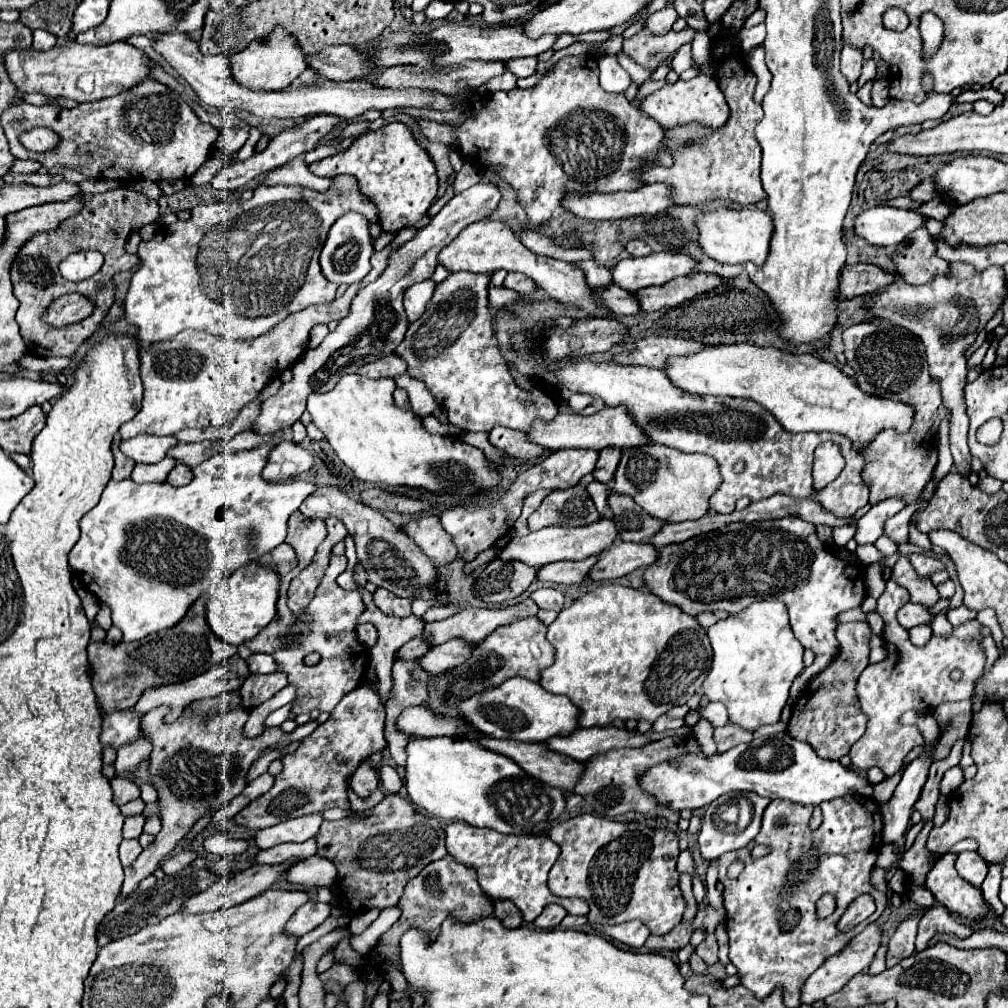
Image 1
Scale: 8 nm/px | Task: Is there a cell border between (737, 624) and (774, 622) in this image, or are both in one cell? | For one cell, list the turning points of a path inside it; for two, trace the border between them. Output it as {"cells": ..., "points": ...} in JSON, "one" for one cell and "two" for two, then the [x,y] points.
{"cells":"one","points":[[759,632]]}

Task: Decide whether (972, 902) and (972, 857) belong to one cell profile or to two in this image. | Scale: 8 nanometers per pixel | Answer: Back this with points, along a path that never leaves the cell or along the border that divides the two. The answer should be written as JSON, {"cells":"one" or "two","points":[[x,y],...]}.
{"cells":"two","points":[[958,853],[958,858],[955,862],[955,868],[957,869],[959,876],[963,878],[963,880],[970,882],[973,886],[981,887]]}

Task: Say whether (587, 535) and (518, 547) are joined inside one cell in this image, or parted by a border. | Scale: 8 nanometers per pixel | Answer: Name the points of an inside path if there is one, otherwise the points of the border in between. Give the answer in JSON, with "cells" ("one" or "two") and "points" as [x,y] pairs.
{"cells":"one","points":[[552,547]]}

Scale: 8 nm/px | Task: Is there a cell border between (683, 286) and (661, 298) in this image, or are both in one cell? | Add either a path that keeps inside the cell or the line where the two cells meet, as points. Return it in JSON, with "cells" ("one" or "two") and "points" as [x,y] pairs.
{"cells":"one","points":[[674,297]]}

